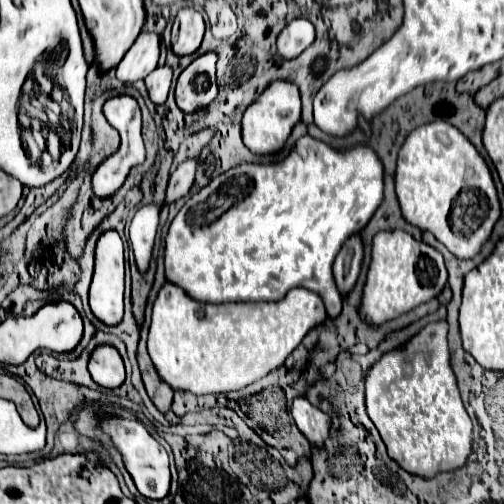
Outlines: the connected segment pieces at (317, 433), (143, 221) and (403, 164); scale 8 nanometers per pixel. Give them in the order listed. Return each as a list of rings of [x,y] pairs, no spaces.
[[[296,397],[292,403],[292,417],[298,425],[298,429],[306,435],[306,439],[312,445],[322,445],[324,439],[328,437],[330,429],[330,419],[324,415],[320,409],[312,407],[304,397]]]
[[[144,205],[136,211],[132,225],[130,225],[130,245],[134,249],[136,265],[140,273],[146,273],[152,259],[156,229],[158,229],[158,205]]]
[[[446,121],[426,123],[406,137],[398,153],[396,195],[402,215],[422,231],[430,231],[460,259],[472,259],[480,251],[500,217],[488,165],[476,147]]]

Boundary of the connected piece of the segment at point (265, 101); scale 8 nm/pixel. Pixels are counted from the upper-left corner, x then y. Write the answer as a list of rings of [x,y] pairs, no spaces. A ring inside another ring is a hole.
[[[274,81],[264,93],[244,111],[242,117],[242,141],[258,155],[268,155],[286,143],[292,127],[300,121],[300,93],[292,81]]]

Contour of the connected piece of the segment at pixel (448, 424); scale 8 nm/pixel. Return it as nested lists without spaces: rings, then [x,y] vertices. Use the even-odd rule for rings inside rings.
[[[436,321],[426,325],[420,333],[416,333],[402,349],[394,349],[386,353],[370,371],[366,373],[366,409],[368,417],[380,431],[388,447],[388,455],[406,471],[414,475],[422,475],[426,479],[434,477],[440,471],[452,471],[466,463],[472,447],[472,421],[462,405],[456,375],[450,365],[448,351],[448,323]]]

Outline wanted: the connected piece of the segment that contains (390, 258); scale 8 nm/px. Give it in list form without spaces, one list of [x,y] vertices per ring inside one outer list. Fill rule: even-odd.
[[[380,231],[376,233],[372,245],[372,263],[368,269],[360,315],[370,325],[386,323],[438,297],[446,281],[448,273],[444,259],[436,249],[422,241],[416,241],[406,231]]]

